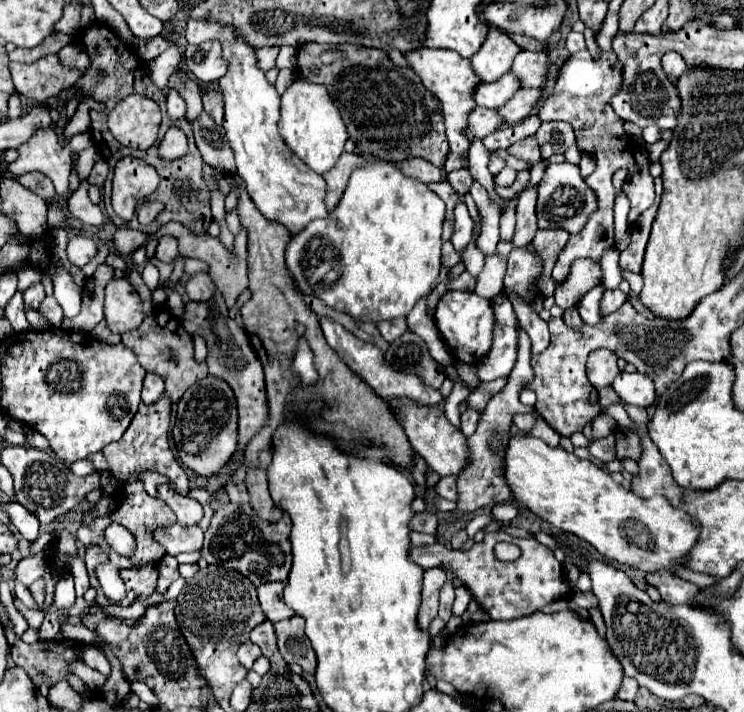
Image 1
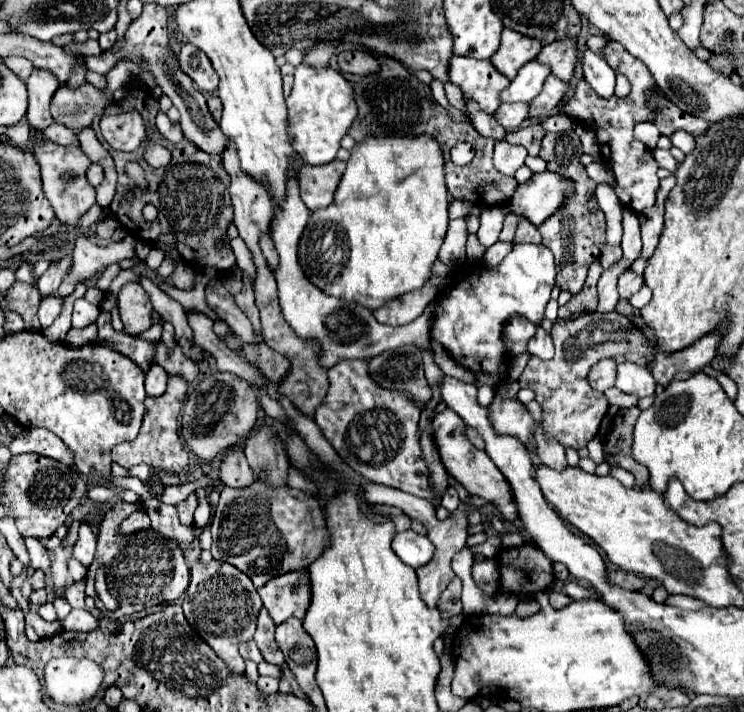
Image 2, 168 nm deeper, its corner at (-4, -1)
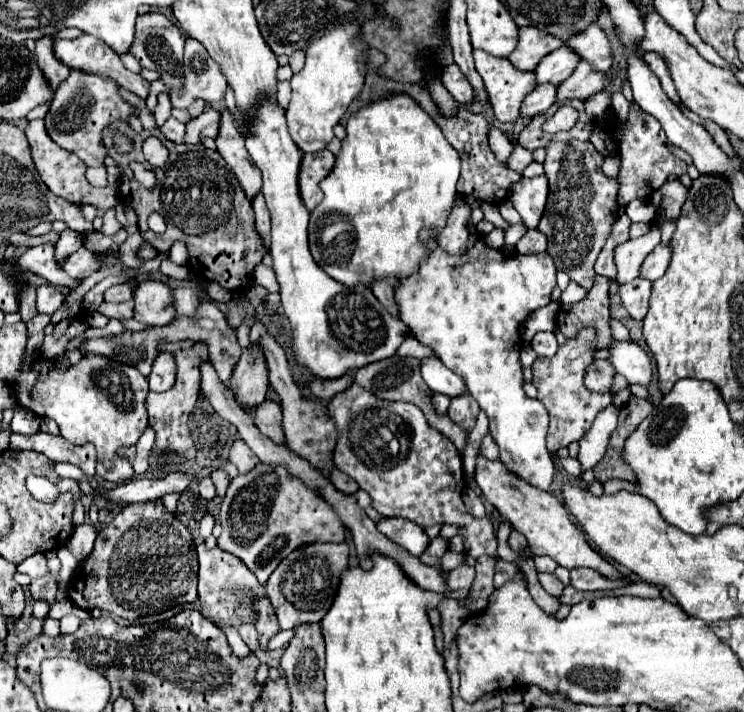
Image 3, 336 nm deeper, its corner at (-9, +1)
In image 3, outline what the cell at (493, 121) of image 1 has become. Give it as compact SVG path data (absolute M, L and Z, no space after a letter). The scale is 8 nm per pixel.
M540 84L540 86L536 86L536 90L532 94L528 94L528 98L524 100L522 116L532 118L532 116L552 108L556 104L556 90L558 90L556 84Z

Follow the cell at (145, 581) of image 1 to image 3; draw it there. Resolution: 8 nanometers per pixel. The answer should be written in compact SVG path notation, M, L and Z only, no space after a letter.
M158 498L122 506L114 520L100 530L94 550L80 562L80 572L68 590L68 598L84 610L98 608L134 622L142 616L194 602L198 598L196 584L198 558L190 530Z

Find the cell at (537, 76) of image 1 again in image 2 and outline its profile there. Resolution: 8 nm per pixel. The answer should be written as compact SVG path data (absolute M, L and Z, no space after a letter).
M557 40L555 44L543 46L539 56L535 58L539 64L547 64L551 74L563 82L569 82L577 62L577 48L575 40Z

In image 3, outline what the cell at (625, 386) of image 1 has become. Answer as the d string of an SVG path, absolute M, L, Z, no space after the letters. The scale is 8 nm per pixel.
M612 340L608 346L608 362L618 374L622 374L630 384L648 386L652 378L652 362L646 350L634 340Z

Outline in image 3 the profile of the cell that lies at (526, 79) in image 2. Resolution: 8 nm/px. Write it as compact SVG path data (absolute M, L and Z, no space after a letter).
M562 46L540 62L540 68L536 68L536 80L562 84L564 78L568 78L576 70L580 60L582 58L578 52L574 52L570 46Z

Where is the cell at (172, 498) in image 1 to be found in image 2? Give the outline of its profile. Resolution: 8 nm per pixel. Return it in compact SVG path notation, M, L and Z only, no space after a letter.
M199 492L197 498L199 498L199 504L195 508L195 526L205 528L209 524L209 520L211 520L211 506L209 506L207 496L203 492Z

